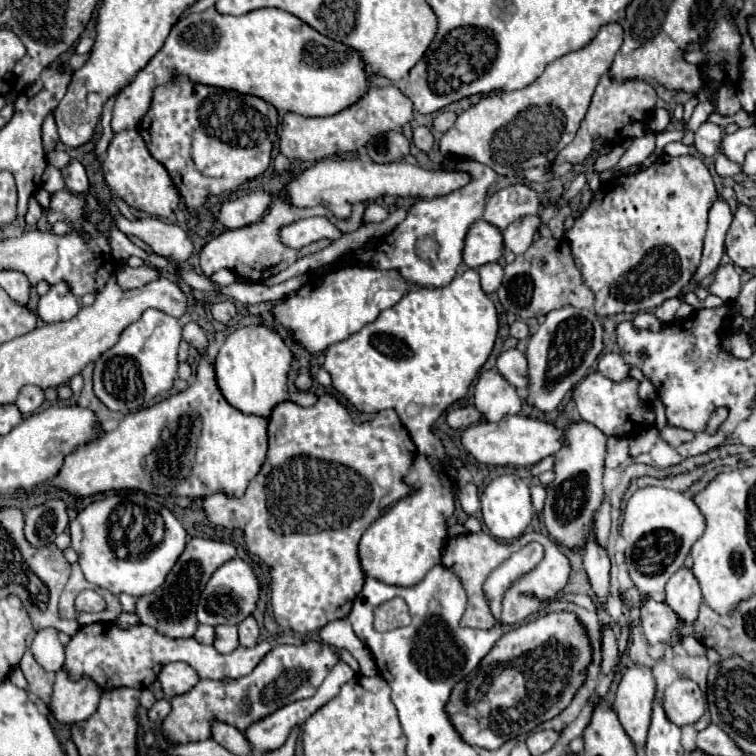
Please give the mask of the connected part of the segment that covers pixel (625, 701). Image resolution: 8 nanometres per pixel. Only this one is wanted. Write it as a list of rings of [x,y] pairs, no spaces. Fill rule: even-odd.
[[[630,666],[618,684],[614,710],[636,746],[646,742],[656,690],[656,678],[652,670],[640,666]]]

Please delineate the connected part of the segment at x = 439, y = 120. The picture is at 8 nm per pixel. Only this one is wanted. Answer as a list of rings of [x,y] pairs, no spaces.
[[[452,110],[438,114],[438,116],[436,116],[436,120],[434,120],[434,128],[436,128],[436,130],[440,130],[440,132],[450,130],[450,128],[454,126],[454,122],[456,122],[456,116],[458,116],[458,114],[456,114],[456,112],[452,112]]]

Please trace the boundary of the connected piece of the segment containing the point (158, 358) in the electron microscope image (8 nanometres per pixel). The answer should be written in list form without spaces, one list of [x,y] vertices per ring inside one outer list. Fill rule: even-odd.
[[[146,310],[142,318],[130,324],[118,344],[106,350],[94,364],[94,394],[110,408],[124,414],[136,412],[162,392],[168,392],[176,378],[178,344],[182,340],[182,326],[176,318],[160,312]]]

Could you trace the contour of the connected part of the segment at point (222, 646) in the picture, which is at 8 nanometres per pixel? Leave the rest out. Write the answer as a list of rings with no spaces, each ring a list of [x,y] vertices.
[[[216,626],[216,640],[214,646],[218,652],[232,652],[238,644],[238,628],[236,626]]]

